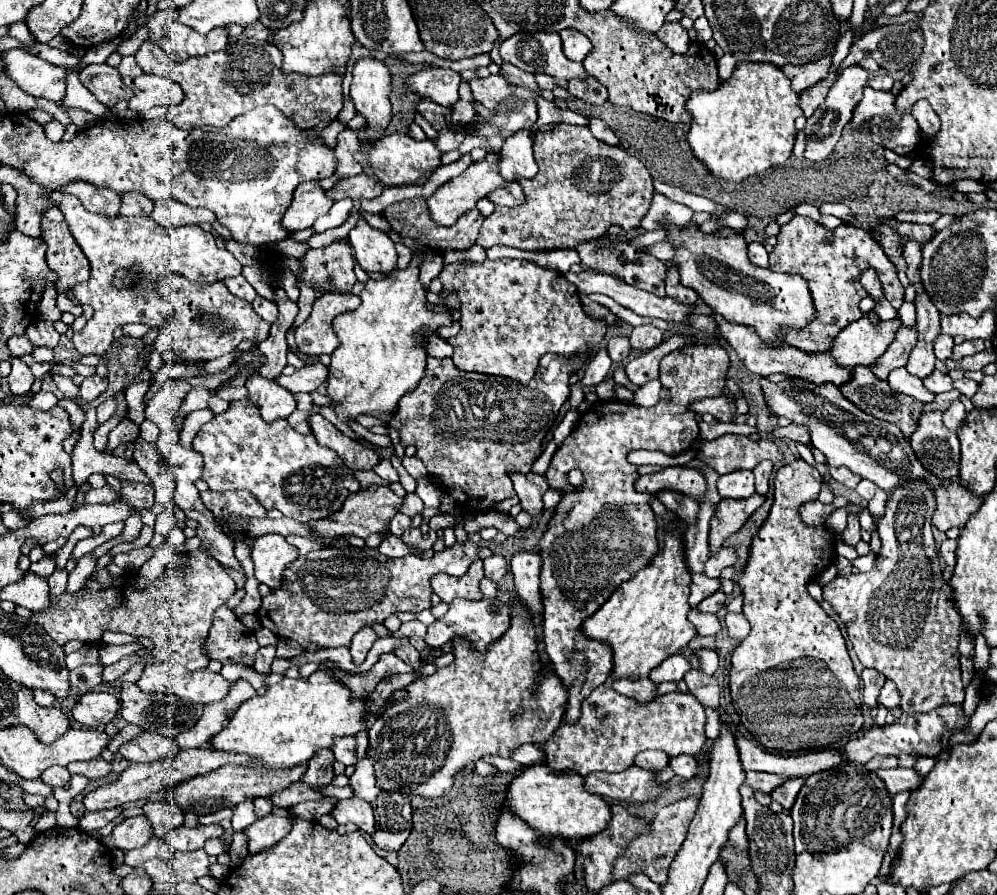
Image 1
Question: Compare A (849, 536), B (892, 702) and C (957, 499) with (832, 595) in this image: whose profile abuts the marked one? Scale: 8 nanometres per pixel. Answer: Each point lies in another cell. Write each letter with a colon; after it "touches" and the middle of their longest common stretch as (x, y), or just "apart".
A: apart
B: touches (896, 688)
C: touches (935, 507)

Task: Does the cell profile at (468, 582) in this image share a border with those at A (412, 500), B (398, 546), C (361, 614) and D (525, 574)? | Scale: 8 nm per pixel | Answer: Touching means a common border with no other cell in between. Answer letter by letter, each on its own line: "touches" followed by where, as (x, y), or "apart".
A: apart
B: apart
C: touches (450, 574)
D: apart

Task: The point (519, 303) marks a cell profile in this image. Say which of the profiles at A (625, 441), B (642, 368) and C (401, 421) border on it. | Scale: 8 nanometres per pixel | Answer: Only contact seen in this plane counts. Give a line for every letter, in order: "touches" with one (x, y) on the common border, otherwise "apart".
A: apart
B: apart
C: touches (534, 373)

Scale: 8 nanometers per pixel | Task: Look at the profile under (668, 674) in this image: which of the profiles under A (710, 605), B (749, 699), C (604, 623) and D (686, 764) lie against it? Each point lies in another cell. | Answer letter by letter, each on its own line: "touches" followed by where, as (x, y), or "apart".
A: apart
B: apart
C: touches (662, 661)
D: apart

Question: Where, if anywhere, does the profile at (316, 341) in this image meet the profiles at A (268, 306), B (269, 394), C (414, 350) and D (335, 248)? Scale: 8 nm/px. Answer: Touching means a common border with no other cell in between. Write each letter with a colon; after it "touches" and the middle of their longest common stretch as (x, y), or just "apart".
A: apart
B: apart
C: touches (333, 326)
D: touches (334, 291)

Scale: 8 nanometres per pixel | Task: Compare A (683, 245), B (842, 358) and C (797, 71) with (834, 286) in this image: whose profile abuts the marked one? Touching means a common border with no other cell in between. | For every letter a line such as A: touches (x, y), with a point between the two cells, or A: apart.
A: touches (810, 298)
B: touches (844, 328)
C: apart

